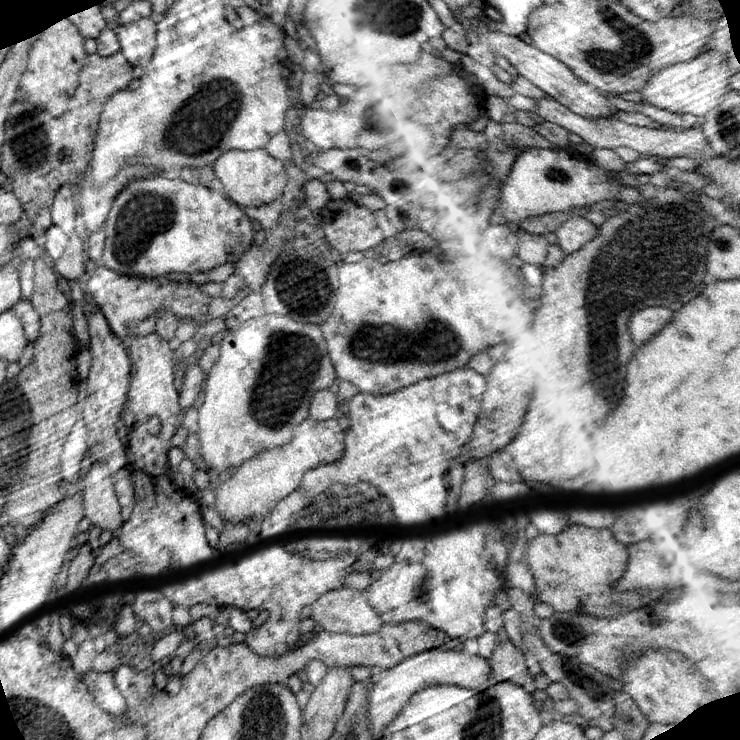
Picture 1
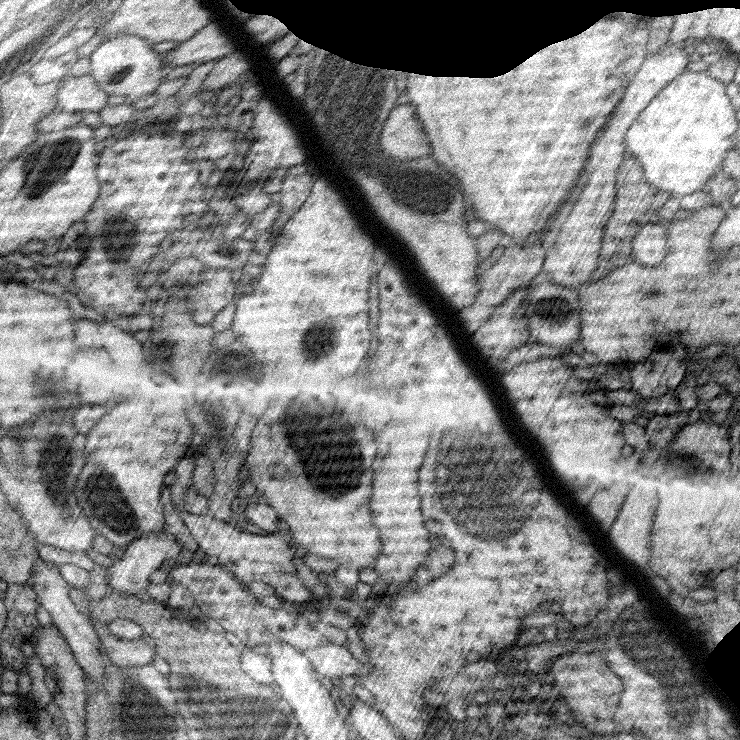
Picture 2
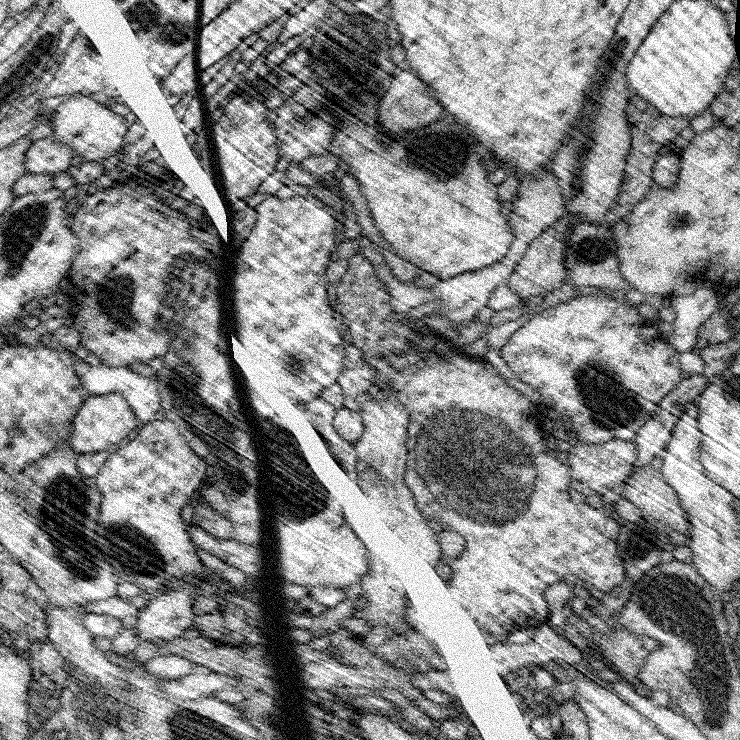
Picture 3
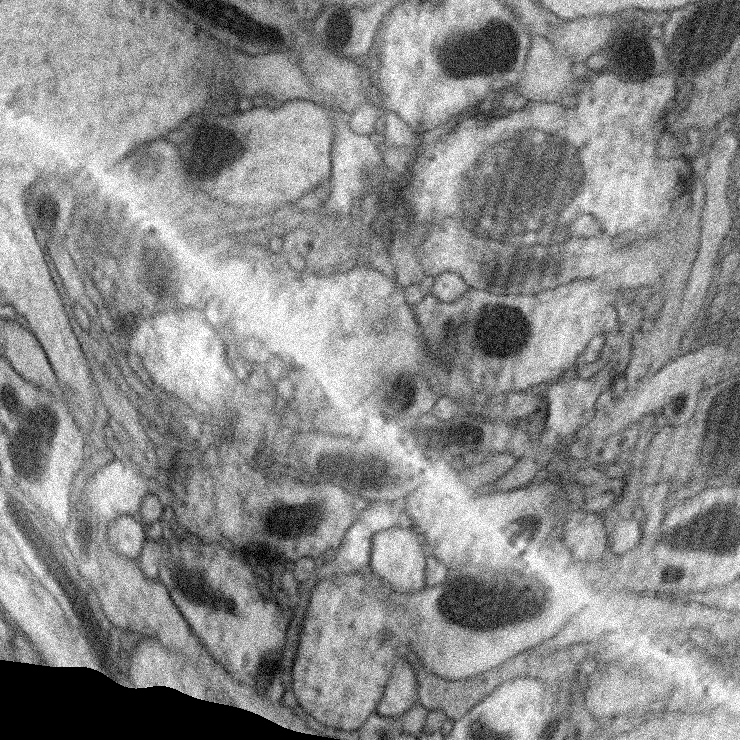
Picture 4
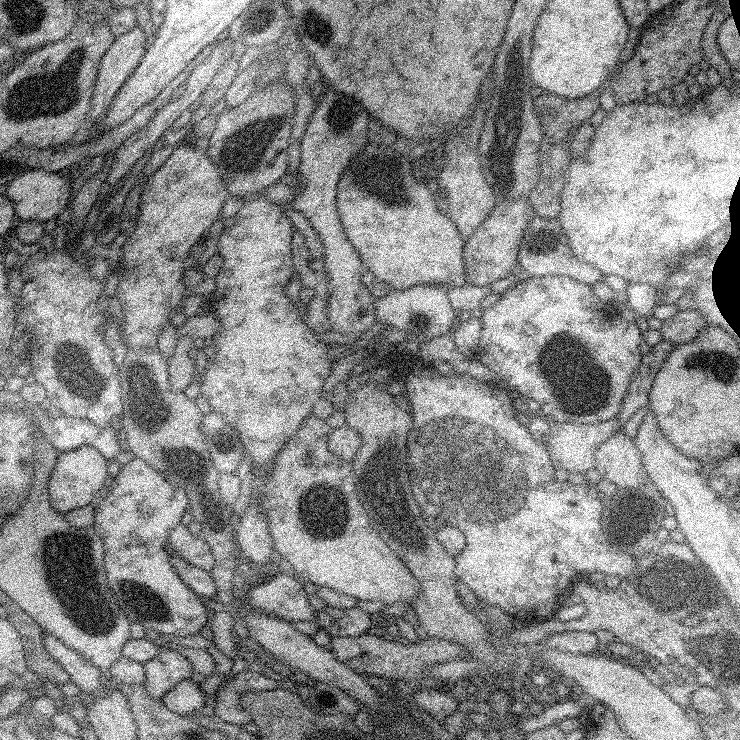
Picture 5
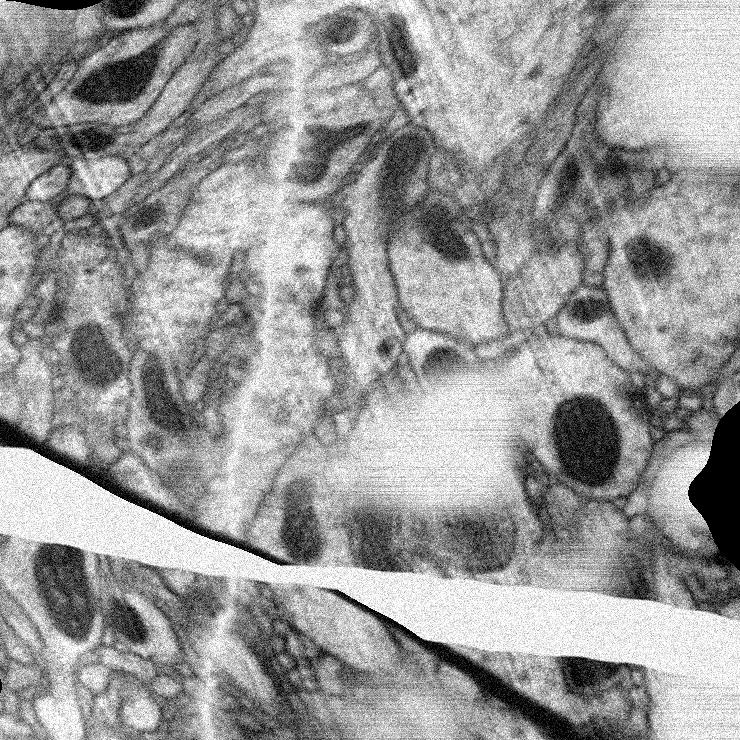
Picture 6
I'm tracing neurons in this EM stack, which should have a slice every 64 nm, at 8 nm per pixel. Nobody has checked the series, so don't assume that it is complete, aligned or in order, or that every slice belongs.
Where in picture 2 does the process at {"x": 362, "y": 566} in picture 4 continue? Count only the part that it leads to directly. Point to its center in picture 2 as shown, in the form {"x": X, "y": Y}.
{"x": 128, "y": 354}

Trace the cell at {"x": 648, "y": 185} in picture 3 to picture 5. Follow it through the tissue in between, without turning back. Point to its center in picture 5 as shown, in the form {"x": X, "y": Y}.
{"x": 561, "y": 115}

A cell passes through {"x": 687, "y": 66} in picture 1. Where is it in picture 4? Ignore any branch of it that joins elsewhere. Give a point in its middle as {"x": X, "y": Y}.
{"x": 25, "y": 350}

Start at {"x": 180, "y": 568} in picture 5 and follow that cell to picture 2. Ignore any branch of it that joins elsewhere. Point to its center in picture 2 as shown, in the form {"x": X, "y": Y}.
{"x": 267, "y": 559}

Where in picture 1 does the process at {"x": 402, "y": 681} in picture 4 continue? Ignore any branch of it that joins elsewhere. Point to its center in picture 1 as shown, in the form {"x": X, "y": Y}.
{"x": 138, "y": 42}

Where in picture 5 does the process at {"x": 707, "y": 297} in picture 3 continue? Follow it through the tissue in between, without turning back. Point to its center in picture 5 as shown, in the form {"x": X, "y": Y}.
{"x": 642, "y": 298}

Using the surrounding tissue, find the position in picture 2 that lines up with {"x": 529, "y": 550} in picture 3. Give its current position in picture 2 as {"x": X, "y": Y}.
{"x": 513, "y": 574}

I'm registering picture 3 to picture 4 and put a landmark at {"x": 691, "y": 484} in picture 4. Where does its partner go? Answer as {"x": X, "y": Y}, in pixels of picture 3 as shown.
{"x": 259, "y": 711}

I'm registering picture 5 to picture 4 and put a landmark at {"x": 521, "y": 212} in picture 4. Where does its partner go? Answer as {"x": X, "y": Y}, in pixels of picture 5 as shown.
{"x": 440, "y": 480}

